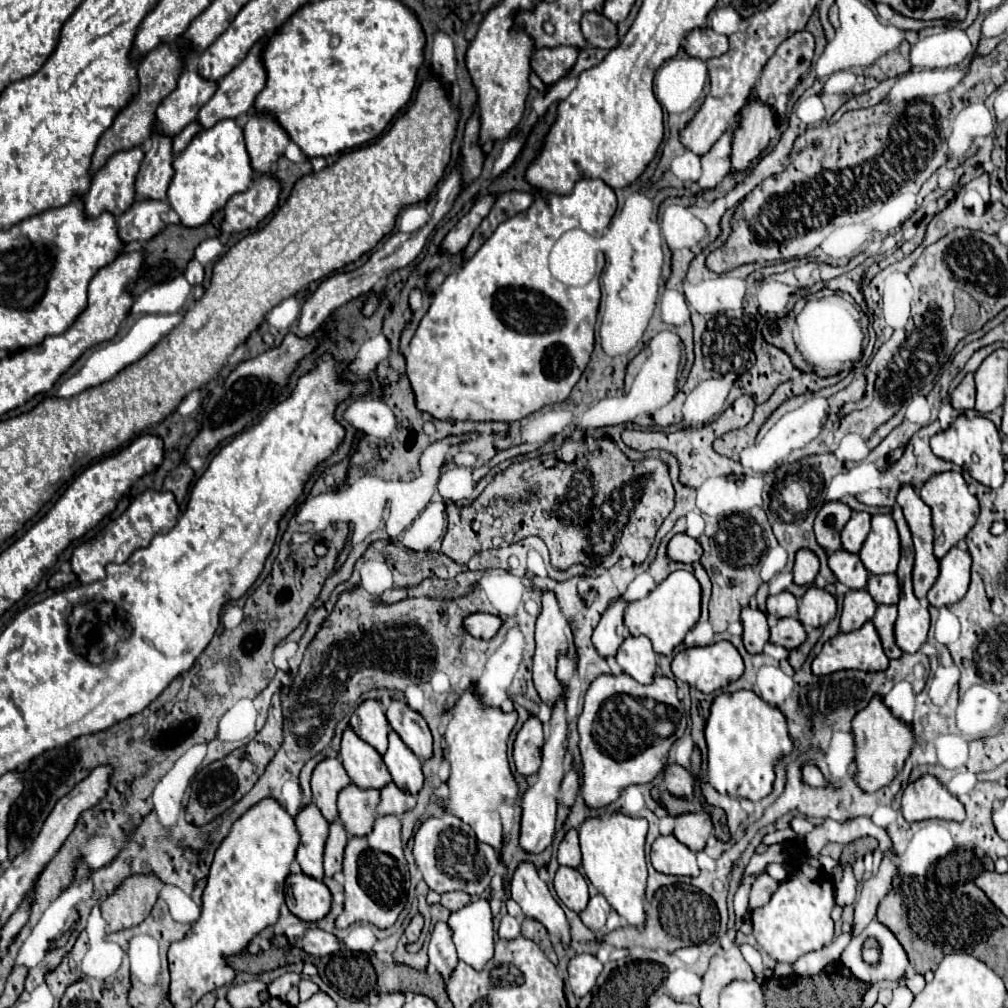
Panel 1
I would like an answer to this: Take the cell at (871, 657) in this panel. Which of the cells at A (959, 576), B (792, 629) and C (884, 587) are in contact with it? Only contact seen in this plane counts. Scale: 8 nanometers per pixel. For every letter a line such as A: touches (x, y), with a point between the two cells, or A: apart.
A: apart
B: apart
C: apart

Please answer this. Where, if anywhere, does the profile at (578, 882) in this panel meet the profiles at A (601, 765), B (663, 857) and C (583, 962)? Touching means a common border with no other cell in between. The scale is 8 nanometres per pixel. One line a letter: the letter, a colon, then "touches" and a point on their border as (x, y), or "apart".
A: apart
B: apart
C: apart

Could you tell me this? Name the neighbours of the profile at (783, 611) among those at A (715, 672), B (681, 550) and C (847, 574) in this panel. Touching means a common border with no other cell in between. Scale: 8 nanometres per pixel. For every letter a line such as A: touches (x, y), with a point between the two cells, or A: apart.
A: apart
B: apart
C: apart

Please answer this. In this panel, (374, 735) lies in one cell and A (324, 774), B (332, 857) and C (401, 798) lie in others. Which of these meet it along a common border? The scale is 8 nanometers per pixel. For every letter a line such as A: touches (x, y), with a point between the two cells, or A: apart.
A: apart
B: apart
C: apart

